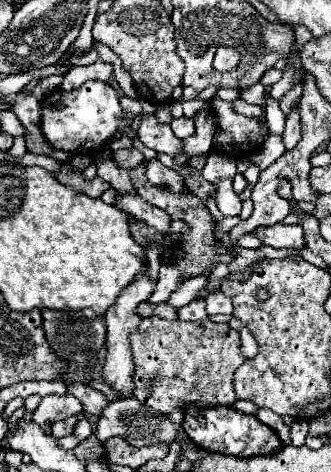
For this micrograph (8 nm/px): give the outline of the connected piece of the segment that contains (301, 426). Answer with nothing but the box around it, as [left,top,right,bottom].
[291,419,308,447]

